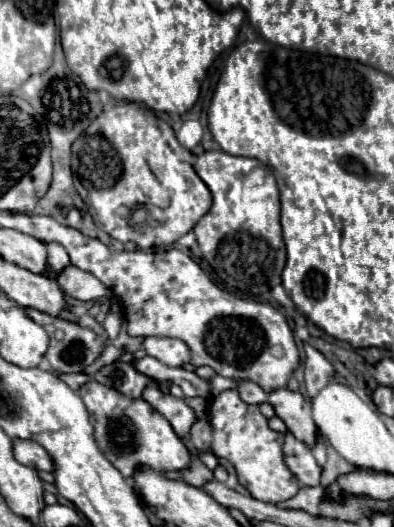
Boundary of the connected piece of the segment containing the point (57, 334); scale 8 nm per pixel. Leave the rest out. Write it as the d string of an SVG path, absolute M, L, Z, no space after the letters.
M23 308L23 312L47 330L49 348L45 352L45 358L49 360L53 372L57 372L57 374L81 372L89 364L93 364L97 360L97 356L103 352L103 338L97 336L95 332L91 332L89 328L83 328L77 322L69 322L69 320L63 320L63 318L53 318L53 316L49 316L45 312L39 312L35 308Z

